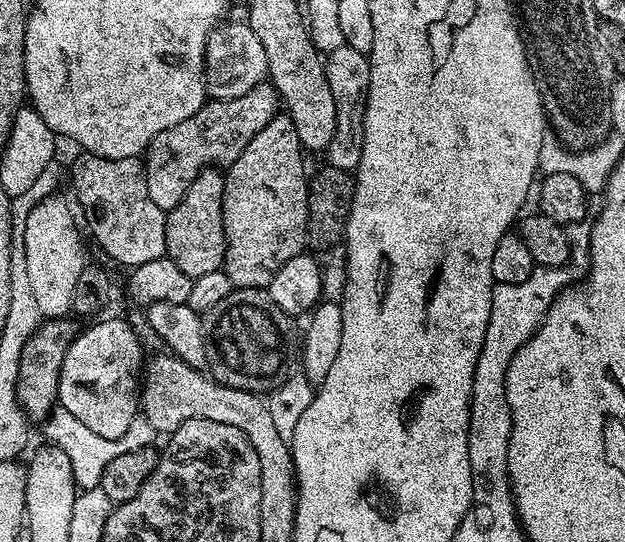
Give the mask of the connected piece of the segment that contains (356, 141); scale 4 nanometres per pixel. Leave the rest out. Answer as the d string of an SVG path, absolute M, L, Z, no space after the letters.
M349 45L338 46L326 55L329 92L333 92L333 104L337 104L337 128L325 151L326 161L333 168L354 171L359 167L363 151L363 125L369 96L369 72L371 59Z

